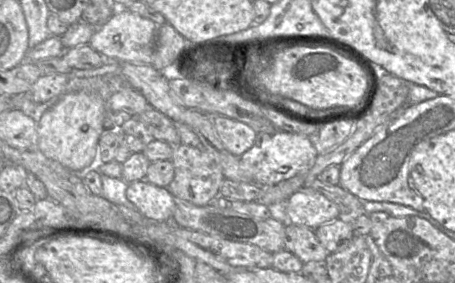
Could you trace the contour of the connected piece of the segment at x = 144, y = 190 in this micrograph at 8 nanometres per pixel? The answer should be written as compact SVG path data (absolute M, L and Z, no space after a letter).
M145 179L135 181L129 183L126 197L147 218L160 222L172 220L176 198L167 187L155 186Z

